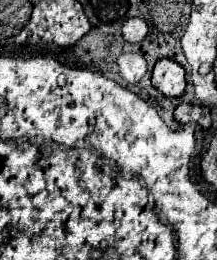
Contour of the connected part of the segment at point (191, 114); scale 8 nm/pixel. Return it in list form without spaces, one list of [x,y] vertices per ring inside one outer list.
[[[181,103],[174,111],[174,117],[179,123],[187,123],[189,121],[198,120],[199,105],[191,105],[188,103]]]

